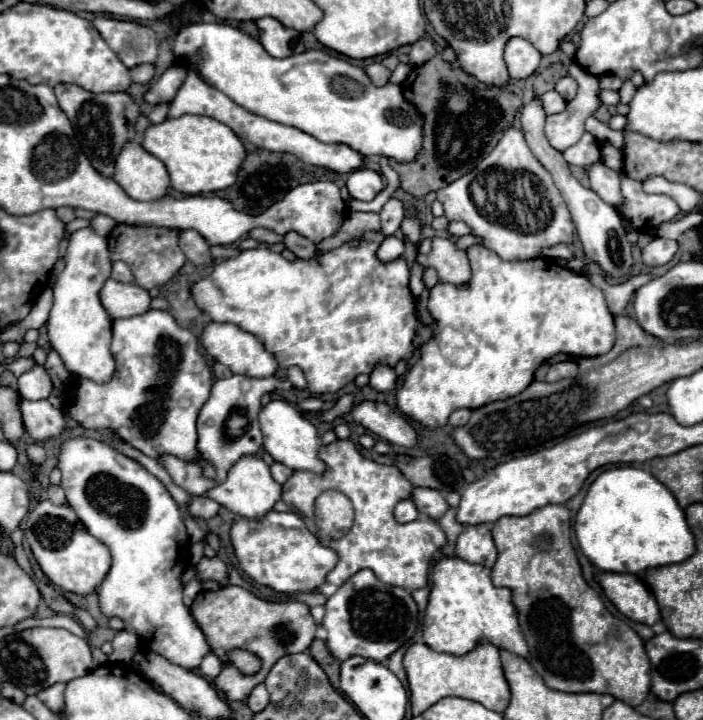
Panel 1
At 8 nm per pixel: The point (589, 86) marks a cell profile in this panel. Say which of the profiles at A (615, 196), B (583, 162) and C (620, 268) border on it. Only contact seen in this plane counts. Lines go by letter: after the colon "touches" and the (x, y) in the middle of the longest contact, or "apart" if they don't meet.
A: apart
B: touches (574, 143)
C: touches (547, 138)

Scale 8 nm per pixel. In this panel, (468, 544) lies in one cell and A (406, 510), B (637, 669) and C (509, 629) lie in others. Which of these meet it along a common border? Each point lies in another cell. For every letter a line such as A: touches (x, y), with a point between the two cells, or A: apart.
A: apart
B: touches (495, 546)
C: touches (473, 563)

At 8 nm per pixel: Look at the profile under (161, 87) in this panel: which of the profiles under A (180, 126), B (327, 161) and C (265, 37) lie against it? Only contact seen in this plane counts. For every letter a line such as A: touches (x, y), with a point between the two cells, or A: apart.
A: apart
B: touches (181, 85)
C: apart

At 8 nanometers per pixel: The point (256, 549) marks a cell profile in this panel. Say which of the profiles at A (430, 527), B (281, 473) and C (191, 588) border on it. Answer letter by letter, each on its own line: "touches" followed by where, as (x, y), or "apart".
A: touches (319, 541)
B: apart
C: apart

